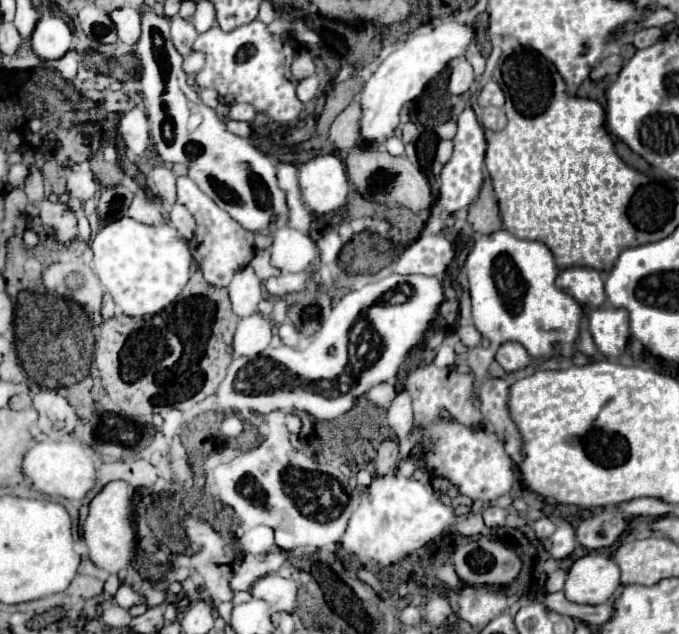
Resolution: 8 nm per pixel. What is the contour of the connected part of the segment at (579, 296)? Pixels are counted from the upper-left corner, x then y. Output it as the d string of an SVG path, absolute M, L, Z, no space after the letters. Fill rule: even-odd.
M588 267L564 269L560 271L556 285L584 307L602 307L606 303L604 281L596 269Z

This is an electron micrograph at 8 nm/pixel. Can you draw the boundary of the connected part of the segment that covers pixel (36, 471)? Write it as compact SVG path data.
M42 441L30 447L24 455L22 473L32 481L36 491L62 499L82 499L96 483L96 469L90 449L82 443L68 441Z

